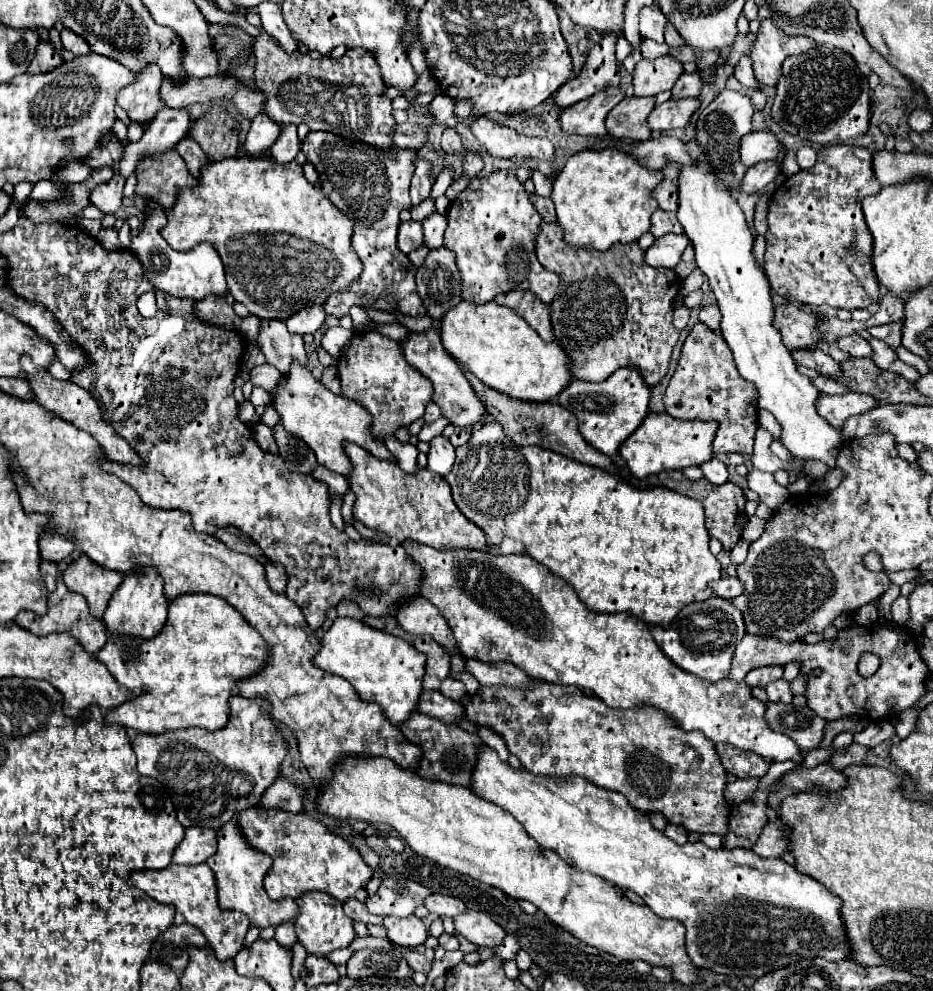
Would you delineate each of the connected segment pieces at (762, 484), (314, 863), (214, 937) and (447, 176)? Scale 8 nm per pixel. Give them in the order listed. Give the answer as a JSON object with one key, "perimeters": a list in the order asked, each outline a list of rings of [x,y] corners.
{"perimeters":[[[[750,469],[746,479],[748,479],[748,487],[756,491],[760,495],[760,501],[770,509],[778,509],[790,495],[786,487],[780,487],[770,473],[764,473],[760,469]]],[[[250,809],[250,811],[242,811],[242,815],[236,817],[240,831],[246,839],[248,845],[252,845],[256,851],[262,851],[266,855],[272,857],[272,869],[268,871],[268,875],[264,877],[264,889],[268,893],[268,897],[272,901],[280,901],[280,899],[296,899],[306,891],[324,891],[340,901],[346,901],[350,897],[354,897],[354,893],[362,887],[366,887],[366,883],[372,877],[372,869],[362,861],[358,849],[354,849],[346,839],[330,833],[320,821],[314,821],[312,817],[304,815],[304,813],[286,813],[286,811],[278,811],[278,809]]],[[[202,863],[202,865],[168,865],[166,869],[142,869],[142,871],[134,871],[130,873],[128,881],[142,889],[148,897],[160,901],[160,903],[168,903],[174,905],[178,913],[182,913],[186,917],[186,921],[194,927],[198,927],[202,931],[202,935],[206,937],[208,945],[214,949],[216,957],[222,961],[234,959],[236,953],[240,951],[246,931],[248,931],[248,919],[242,913],[222,913],[220,905],[218,905],[218,891],[216,891],[216,877],[214,871]]],[[[444,165],[444,167],[440,169],[440,173],[438,173],[438,177],[434,179],[430,197],[432,197],[432,199],[438,199],[440,195],[444,195],[446,189],[452,185],[452,181],[454,181],[454,169],[452,169],[452,165]]]]}

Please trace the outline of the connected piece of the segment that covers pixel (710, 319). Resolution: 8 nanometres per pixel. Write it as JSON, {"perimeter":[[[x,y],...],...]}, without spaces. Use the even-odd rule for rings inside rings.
{"perimeter":[[[704,305],[700,309],[700,321],[710,329],[720,329],[720,309],[716,305]]]}

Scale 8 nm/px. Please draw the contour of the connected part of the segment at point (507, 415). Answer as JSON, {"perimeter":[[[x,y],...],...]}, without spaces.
{"perimeter":[[[466,375],[468,381],[472,383],[472,389],[474,393],[478,395],[478,399],[482,403],[486,403],[486,413],[492,415],[502,427],[504,427],[504,433],[520,443],[520,445],[538,445],[538,447],[546,447],[550,451],[558,451],[570,459],[576,459],[576,461],[582,461],[582,463],[588,463],[588,465],[596,465],[608,473],[620,473],[616,471],[614,463],[610,461],[608,455],[602,455],[598,449],[590,447],[582,435],[578,433],[578,423],[574,419],[574,415],[570,415],[564,407],[560,407],[556,401],[548,401],[548,403],[536,403],[536,401],[518,401],[518,399],[512,399],[508,395],[502,395],[490,387],[486,387],[480,379],[474,379],[474,375]]]}

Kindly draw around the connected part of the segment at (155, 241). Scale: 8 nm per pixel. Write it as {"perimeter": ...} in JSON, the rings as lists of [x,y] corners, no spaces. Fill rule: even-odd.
{"perimeter":[[[146,201],[146,203],[150,205],[150,209],[146,211],[144,229],[140,231],[138,237],[132,239],[130,249],[140,259],[144,273],[148,281],[154,285],[154,289],[166,291],[174,297],[188,297],[194,301],[204,299],[208,295],[222,297],[228,291],[228,287],[226,287],[226,277],[224,277],[224,265],[218,259],[218,253],[214,251],[214,247],[210,247],[210,243],[198,243],[190,251],[174,251],[159,231],[159,228],[164,227],[167,221],[164,208],[154,201]]]}

